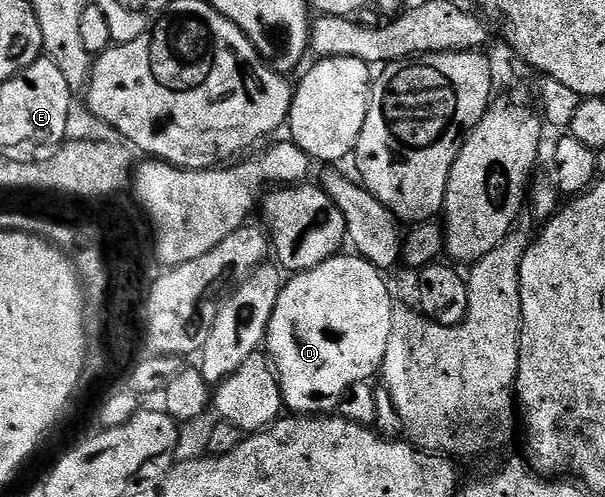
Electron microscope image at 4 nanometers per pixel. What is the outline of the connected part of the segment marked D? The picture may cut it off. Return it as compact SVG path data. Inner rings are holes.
M337 255L326 259L313 269L307 269L301 273L289 276L285 280L282 291L278 295L278 303L274 307L274 315L268 324L268 336L266 338L266 353L272 363L272 368L276 371L276 376L280 379L280 394L284 397L285 406L296 415L328 415L333 411L339 410L340 397L352 385L359 381L371 382L372 376L381 372L383 356L386 355L386 343L390 343L390 327L392 326L392 310L394 300L392 293L388 290L388 285L384 282L385 274L374 265L369 265L368 260L359 255L344 257Z

